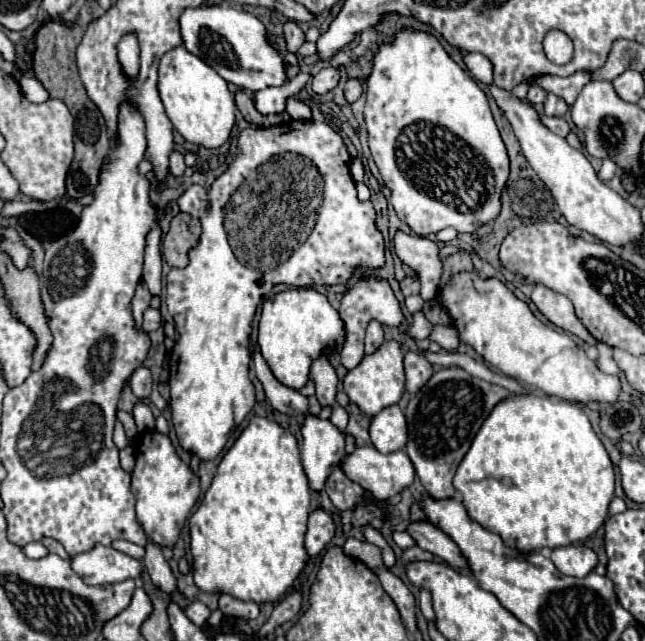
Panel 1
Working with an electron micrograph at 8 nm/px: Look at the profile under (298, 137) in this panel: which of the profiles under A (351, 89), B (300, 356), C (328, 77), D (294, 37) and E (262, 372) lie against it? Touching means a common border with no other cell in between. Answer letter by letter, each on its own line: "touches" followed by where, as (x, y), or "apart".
A: apart
B: touches (301, 286)
C: apart
D: apart
E: touches (251, 360)

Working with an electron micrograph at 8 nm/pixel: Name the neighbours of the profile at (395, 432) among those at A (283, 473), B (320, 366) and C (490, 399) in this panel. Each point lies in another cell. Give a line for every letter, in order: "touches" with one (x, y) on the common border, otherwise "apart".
A: apart
B: apart
C: touches (407, 426)

